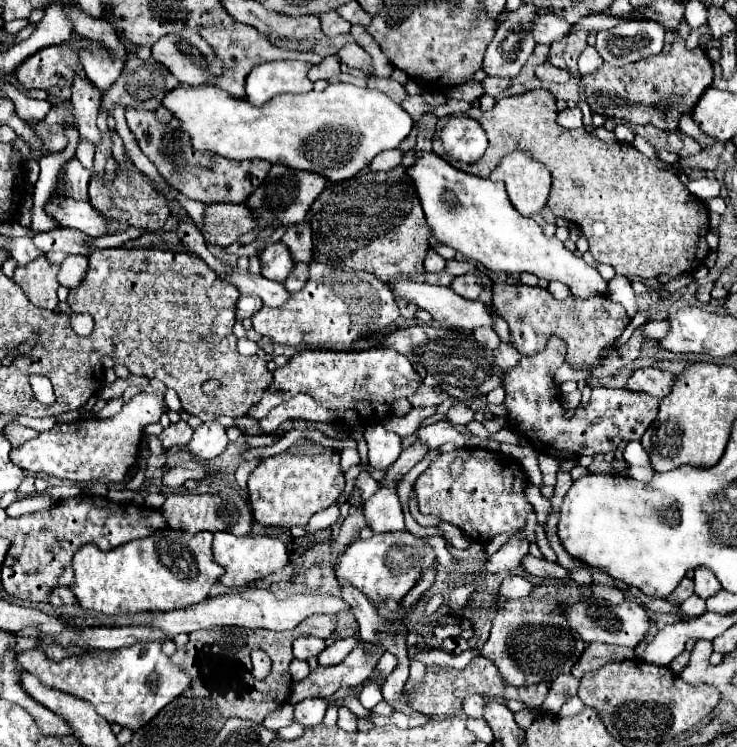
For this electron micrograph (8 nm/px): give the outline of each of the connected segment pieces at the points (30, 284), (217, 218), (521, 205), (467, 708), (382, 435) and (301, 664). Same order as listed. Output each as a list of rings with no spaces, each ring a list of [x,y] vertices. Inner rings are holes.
[[[41,255],[31,265],[25,265],[23,269],[15,269],[15,283],[23,287],[23,293],[35,307],[43,309],[55,309],[57,299],[57,265],[49,265],[47,259]]]
[[[211,203],[205,205],[201,233],[207,245],[229,247],[243,233],[251,229],[251,213],[247,213],[245,205],[231,203]]]
[[[525,151],[505,155],[489,179],[503,181],[515,209],[529,217],[543,209],[551,189],[551,173],[547,167]]]
[[[471,695],[463,701],[463,711],[469,717],[481,717],[483,715],[483,705],[485,705],[485,699],[481,695]]]
[[[381,423],[365,429],[365,441],[369,447],[369,465],[375,469],[387,469],[401,453],[401,437],[387,431]]]
[[[294,659],[290,664],[290,673],[293,681],[301,681],[309,675],[311,669],[306,661]]]

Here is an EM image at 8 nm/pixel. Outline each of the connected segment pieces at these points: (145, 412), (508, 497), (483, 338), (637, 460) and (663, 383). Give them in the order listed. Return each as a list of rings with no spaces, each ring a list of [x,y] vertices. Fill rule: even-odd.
[[[139,393],[123,403],[121,413],[107,419],[83,419],[75,423],[59,423],[53,429],[39,433],[35,439],[11,451],[11,461],[27,473],[53,475],[71,481],[103,481],[117,483],[137,463],[141,437],[145,427],[159,423],[163,411],[163,393]]]
[[[459,449],[459,451],[439,455],[417,477],[413,491],[415,491],[417,503],[419,503],[419,511],[423,515],[437,515],[443,521],[459,527],[469,539],[481,539],[477,543],[489,543],[489,539],[493,539],[499,533],[509,533],[509,531],[525,527],[525,517],[533,509],[525,499],[525,487],[527,487],[525,473],[521,471],[521,467],[515,467],[515,459],[511,459],[507,455],[497,455],[487,449]],[[455,457],[463,459],[463,473],[459,477],[453,477],[449,471],[449,465],[453,463]]]
[[[477,327],[477,329],[473,331],[473,337],[475,337],[479,343],[487,345],[489,349],[495,349],[495,345],[499,345],[499,337],[497,337],[497,333],[493,331],[493,327]]]
[[[631,441],[623,451],[623,459],[627,461],[627,465],[647,465],[649,467],[649,457],[645,449],[641,447],[641,441]]]
[[[643,367],[631,375],[631,379],[627,381],[625,387],[631,391],[643,391],[643,393],[649,393],[649,395],[663,399],[665,395],[671,393],[675,379],[677,377],[669,371],[661,371],[655,367]]]

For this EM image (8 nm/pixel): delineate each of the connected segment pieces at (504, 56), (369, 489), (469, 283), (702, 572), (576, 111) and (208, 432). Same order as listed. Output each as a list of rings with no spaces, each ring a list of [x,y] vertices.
[[[523,3],[517,11],[505,13],[503,19],[499,21],[497,33],[493,37],[493,41],[489,43],[487,51],[485,51],[485,59],[483,59],[483,69],[487,71],[487,75],[493,77],[515,77],[521,67],[525,65],[525,61],[529,59],[529,55],[535,49],[535,39],[533,39],[533,19],[539,17],[539,7],[533,3]]]
[[[367,472],[359,473],[359,477],[356,479],[355,489],[361,493],[361,505],[367,497],[371,497],[371,493],[375,493],[375,489],[379,487],[379,483],[369,475]]]
[[[459,275],[455,277],[455,281],[451,283],[451,289],[471,301],[487,301],[491,297],[491,291],[481,283],[481,277],[477,275]]]
[[[697,569],[695,571],[695,593],[701,597],[701,599],[709,599],[711,595],[719,593],[721,591],[721,585],[719,581],[715,579],[715,575],[707,569]]]
[[[573,107],[573,109],[563,109],[559,115],[557,115],[557,123],[565,129],[577,129],[577,127],[583,127],[583,121],[581,121],[581,109],[579,107]]]
[[[205,421],[193,431],[193,439],[183,449],[172,447],[166,452],[169,457],[179,451],[186,451],[197,455],[199,459],[215,459],[227,447],[227,427],[219,421]]]

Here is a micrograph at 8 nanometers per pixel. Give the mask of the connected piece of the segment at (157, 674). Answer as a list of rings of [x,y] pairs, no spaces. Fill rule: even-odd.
[[[159,641],[137,643],[115,651],[95,651],[89,655],[73,655],[63,661],[49,659],[39,649],[29,649],[17,655],[21,669],[37,675],[43,685],[73,693],[95,705],[97,713],[109,723],[119,723],[131,731],[151,721],[167,703],[191,687],[191,675],[179,669],[163,651]]]

